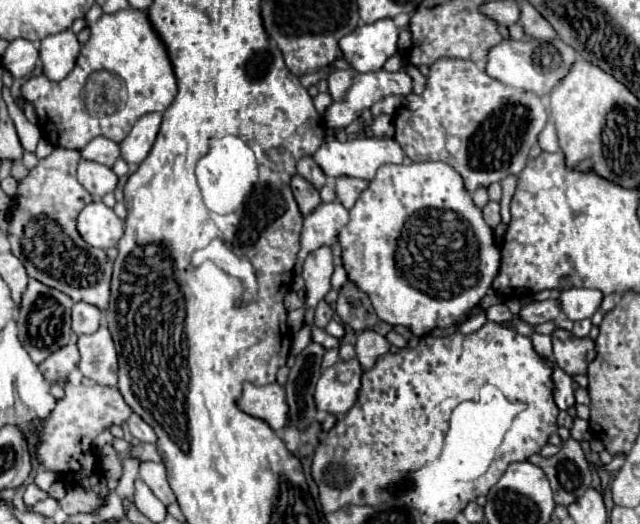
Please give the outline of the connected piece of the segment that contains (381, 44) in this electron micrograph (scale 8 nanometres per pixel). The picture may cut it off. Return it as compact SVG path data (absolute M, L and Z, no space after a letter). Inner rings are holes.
M393 20L361 24L339 40L345 62L357 72L379 72L397 50L397 28Z

